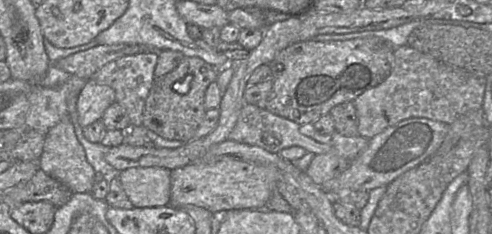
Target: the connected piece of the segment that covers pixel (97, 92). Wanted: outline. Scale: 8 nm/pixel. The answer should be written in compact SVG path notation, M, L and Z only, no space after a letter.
M88 79L77 98L78 124L84 128L101 120L104 111L115 101L115 91L111 87Z

